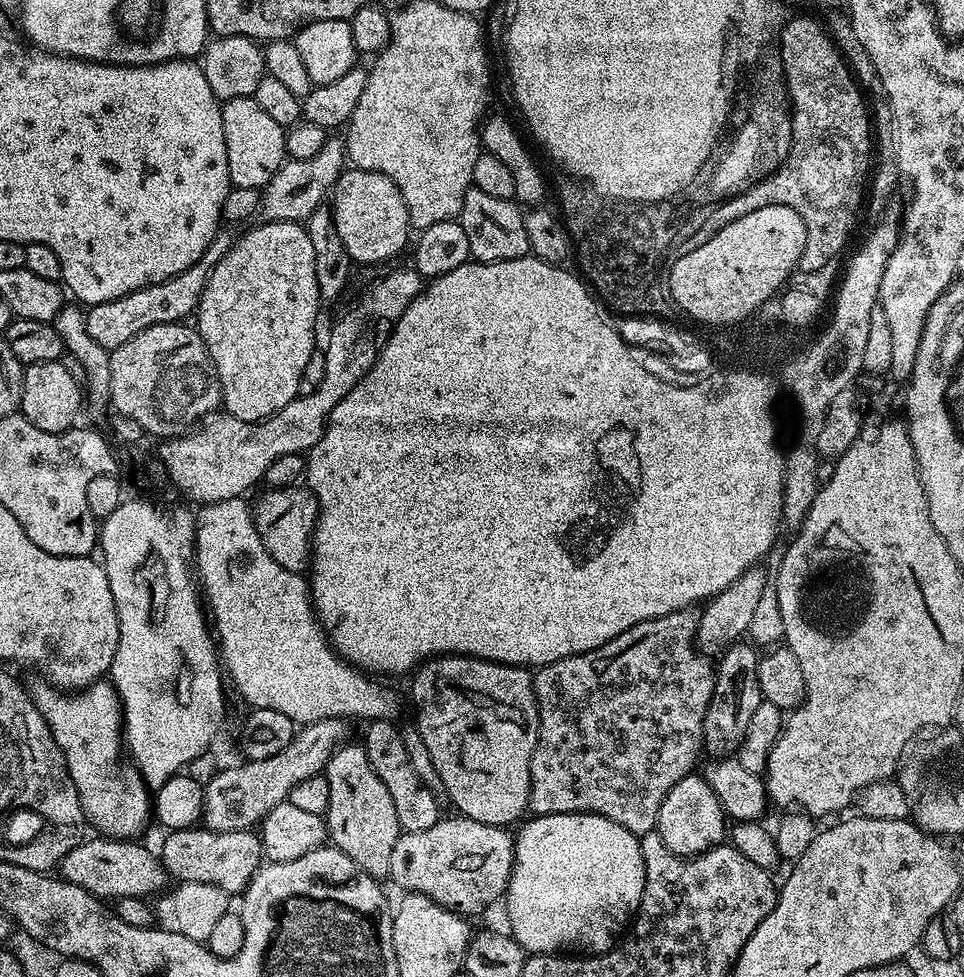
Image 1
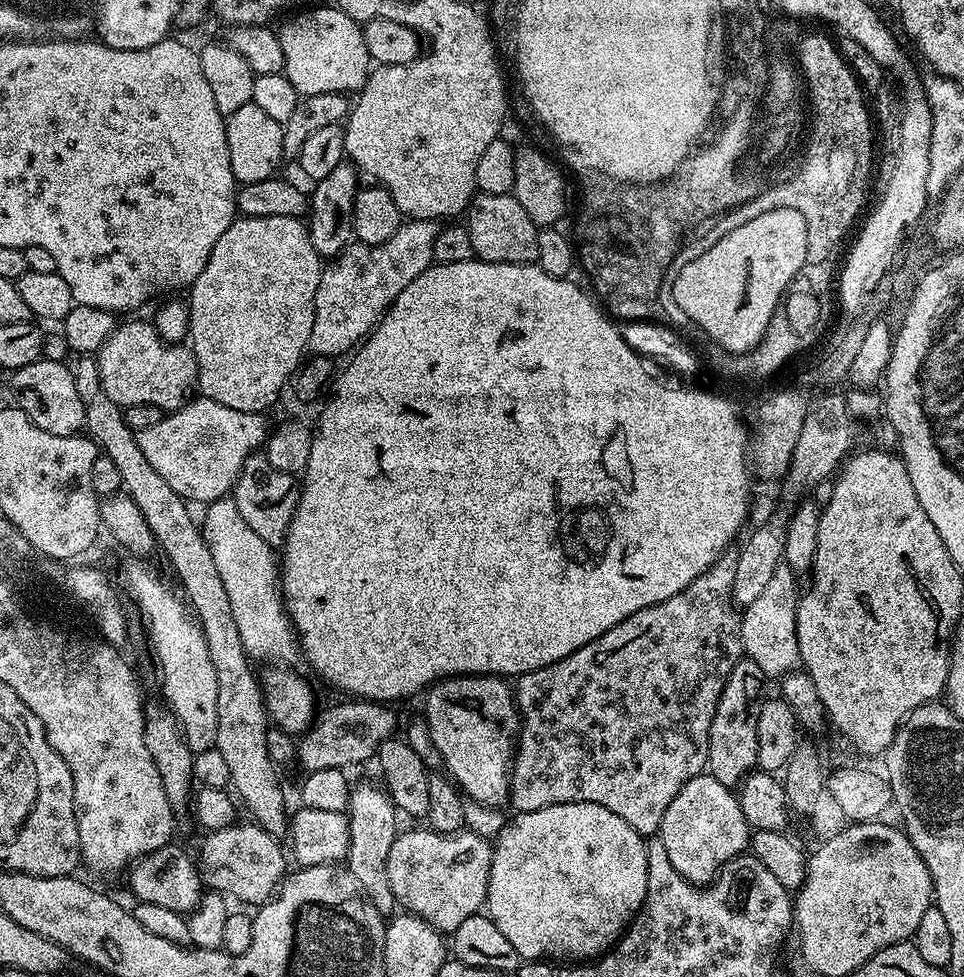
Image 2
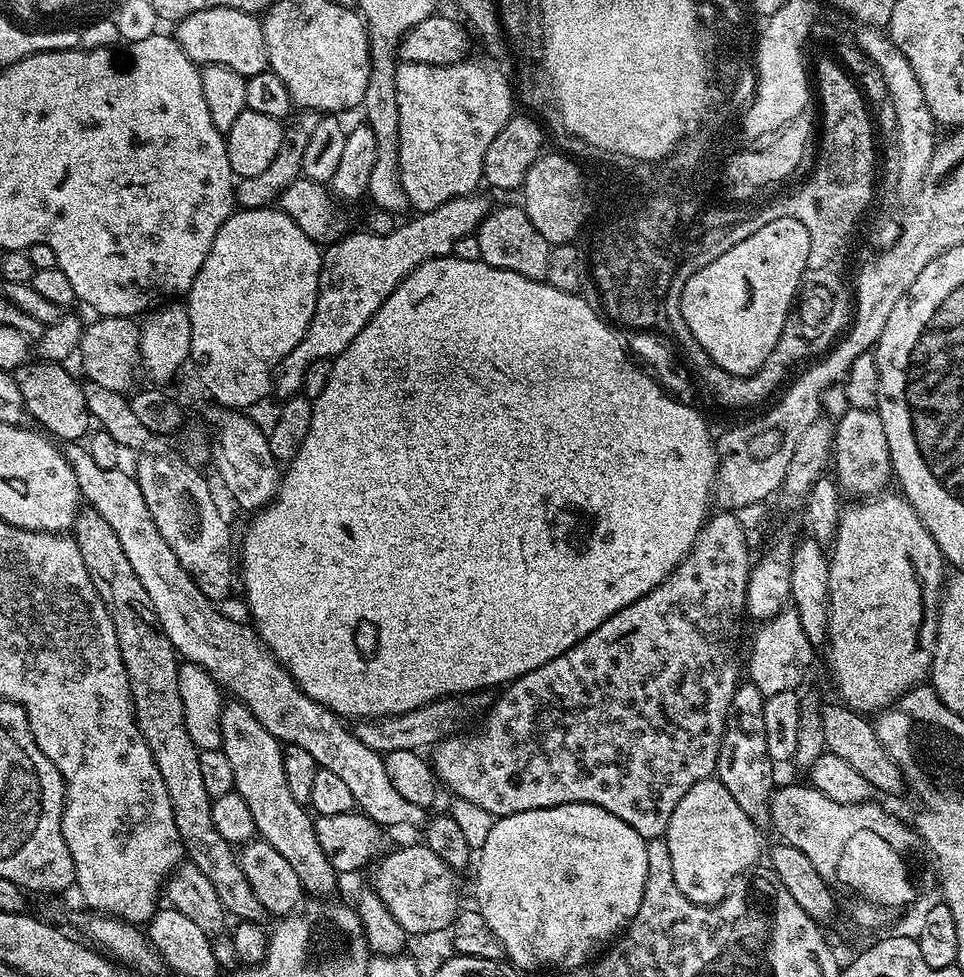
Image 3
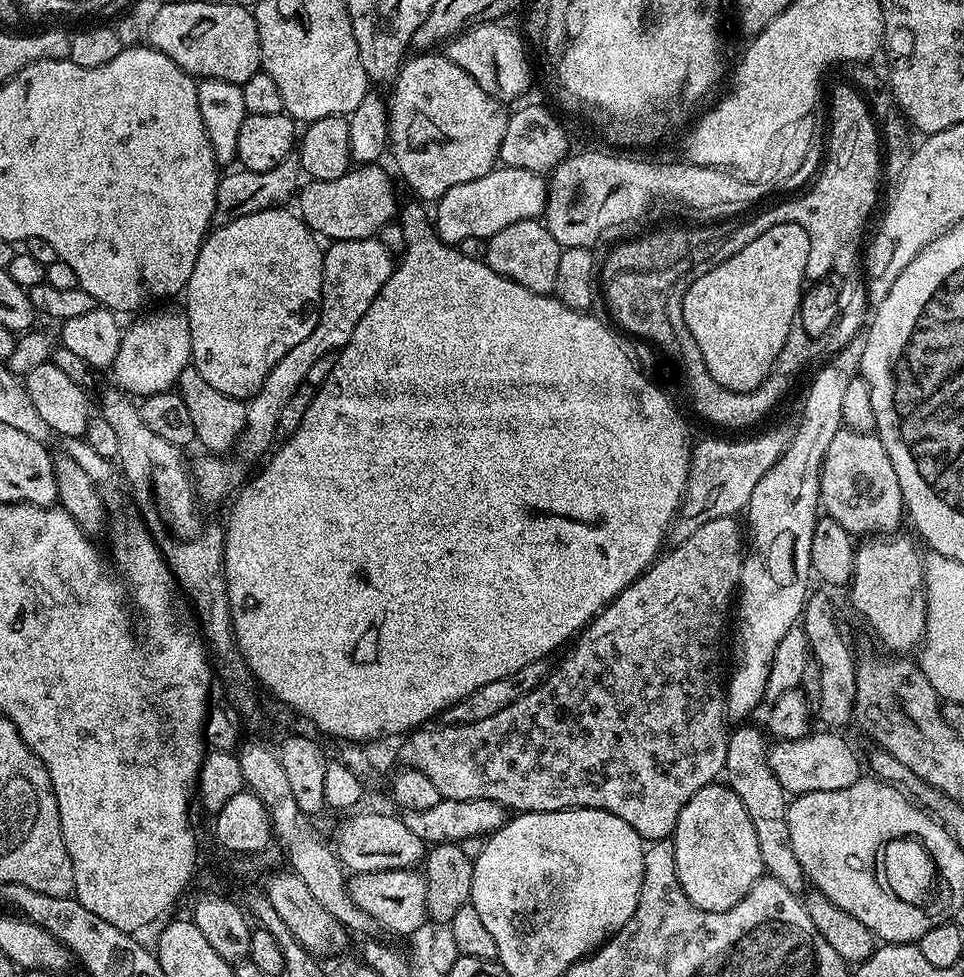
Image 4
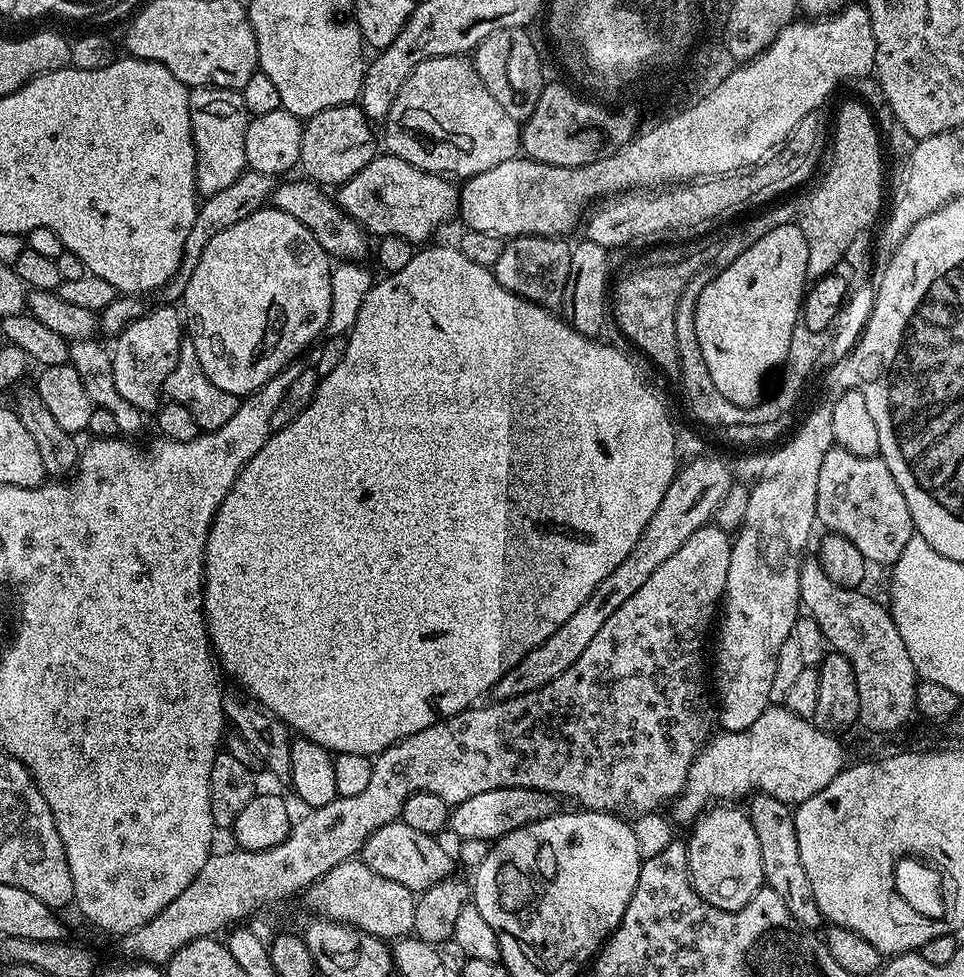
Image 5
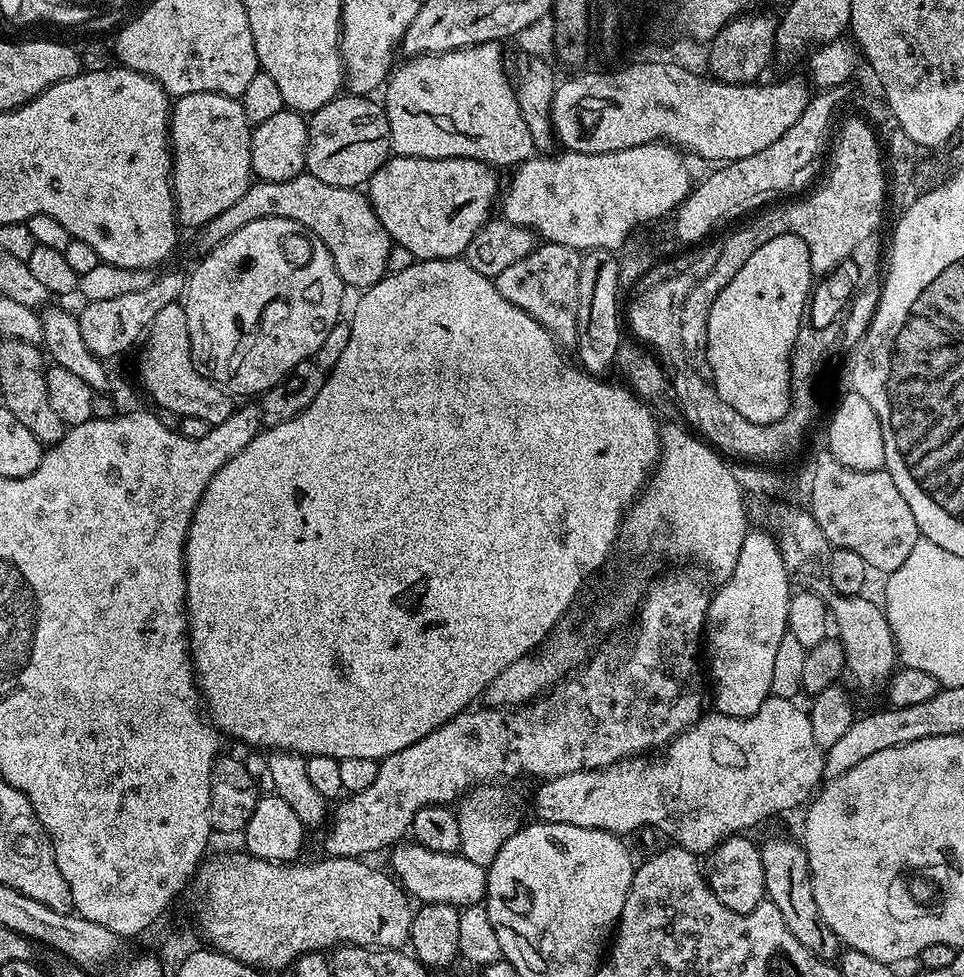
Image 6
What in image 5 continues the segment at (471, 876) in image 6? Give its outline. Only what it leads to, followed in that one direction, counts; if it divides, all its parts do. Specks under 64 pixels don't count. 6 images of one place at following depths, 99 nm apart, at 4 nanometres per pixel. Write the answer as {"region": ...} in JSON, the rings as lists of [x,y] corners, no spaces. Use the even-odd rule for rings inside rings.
{"region":[[[397,822],[376,830],[362,845],[358,856],[366,866],[370,866],[370,870],[374,870],[374,874],[382,874],[382,878],[390,878],[390,882],[398,882],[412,893],[419,894],[453,873],[452,856],[440,842],[437,837]]]}

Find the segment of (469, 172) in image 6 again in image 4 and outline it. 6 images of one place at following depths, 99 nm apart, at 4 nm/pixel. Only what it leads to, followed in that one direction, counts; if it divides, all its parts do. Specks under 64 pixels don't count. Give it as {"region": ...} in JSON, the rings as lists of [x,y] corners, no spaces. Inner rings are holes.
{"region":[[[379,163],[353,167],[342,178],[309,179],[299,189],[298,215],[317,237],[334,240],[371,240],[382,226],[393,223],[398,216],[398,203],[392,193],[392,180]]]}

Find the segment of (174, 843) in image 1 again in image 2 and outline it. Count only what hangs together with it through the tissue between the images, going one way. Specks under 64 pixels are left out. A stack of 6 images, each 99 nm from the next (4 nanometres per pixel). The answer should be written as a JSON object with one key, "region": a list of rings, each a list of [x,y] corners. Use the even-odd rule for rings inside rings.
{"region":[[[234,822],[231,824],[229,828],[223,828],[222,830],[218,830],[217,832],[208,832],[204,834],[204,837],[200,840],[200,849],[197,852],[194,852],[194,861],[196,863],[196,867],[200,870],[200,881],[204,883],[205,889],[211,890],[213,893],[221,893],[225,897],[231,898],[233,896],[236,900],[241,900],[244,904],[253,904],[253,906],[259,906],[261,904],[267,904],[269,900],[273,899],[276,895],[277,888],[280,887],[285,875],[286,869],[284,869],[284,856],[286,860],[286,852],[280,849],[281,841],[277,839],[275,836],[271,836],[268,831],[259,824],[255,822],[247,822],[248,824],[240,824],[241,822]]]}

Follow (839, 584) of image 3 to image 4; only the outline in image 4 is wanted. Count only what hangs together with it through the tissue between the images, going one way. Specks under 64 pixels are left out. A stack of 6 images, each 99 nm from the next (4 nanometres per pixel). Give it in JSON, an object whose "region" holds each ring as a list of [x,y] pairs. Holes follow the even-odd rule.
{"region":[[[873,535],[855,549],[852,557],[852,608],[892,654],[908,654],[924,639],[927,622],[927,592],[924,589],[924,562],[911,535]]]}

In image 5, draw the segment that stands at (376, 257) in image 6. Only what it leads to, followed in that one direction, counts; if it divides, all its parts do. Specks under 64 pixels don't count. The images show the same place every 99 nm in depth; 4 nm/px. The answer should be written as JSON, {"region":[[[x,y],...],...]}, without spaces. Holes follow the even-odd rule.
{"region":[[[307,178],[299,179],[285,179],[283,182],[277,183],[275,190],[272,192],[271,207],[290,214],[290,218],[298,218],[298,222],[302,222],[302,226],[306,226],[306,230],[310,230],[310,234],[314,234],[314,238],[318,238],[322,250],[326,250],[329,257],[340,262],[363,261],[365,259],[363,256],[367,252],[369,255],[370,240],[364,229],[360,227],[360,223],[350,219],[341,210],[335,199],[324,193],[327,191],[321,185]]]}

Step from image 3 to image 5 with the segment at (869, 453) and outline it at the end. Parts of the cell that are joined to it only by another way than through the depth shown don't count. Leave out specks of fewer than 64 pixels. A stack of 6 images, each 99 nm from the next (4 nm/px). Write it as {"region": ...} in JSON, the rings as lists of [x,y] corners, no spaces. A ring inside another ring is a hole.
{"region":[[[833,446],[822,460],[816,504],[817,521],[821,526],[823,524],[829,533],[849,538],[873,565],[895,564],[915,533],[906,498],[879,456],[863,457]]]}

